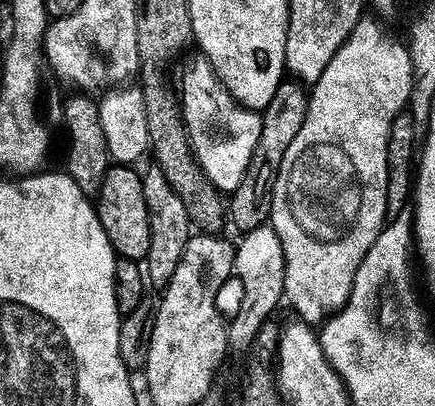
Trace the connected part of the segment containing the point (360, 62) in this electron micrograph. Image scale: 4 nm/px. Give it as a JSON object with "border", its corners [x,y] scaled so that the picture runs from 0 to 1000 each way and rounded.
{"border":[[[832,47],[816,67],[807,96],[761,145],[752,175],[717,212],[710,241],[710,271],[706,273],[706,303],[697,303],[697,323],[687,323],[678,352],[660,362],[660,382],[651,392],[651,411],[641,421],[641,441],[628,463],[628,530],[623,537],[625,564],[632,567],[651,603],[657,628],[657,712],[655,732],[660,751],[685,771],[690,788],[703,800],[736,803],[756,788],[770,771],[782,771],[786,756],[807,736],[807,717],[816,707],[816,677],[825,658],[839,645],[839,631],[862,608],[862,589],[885,567],[892,530],[892,470],[894,470],[894,345],[899,342],[899,313],[920,278],[943,266],[949,214],[949,160],[938,118],[929,108],[910,111],[885,84],[885,71],[867,52]]]}

